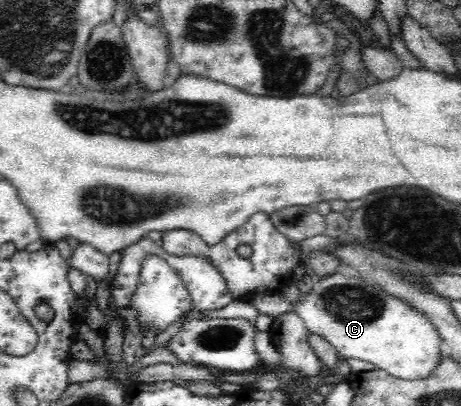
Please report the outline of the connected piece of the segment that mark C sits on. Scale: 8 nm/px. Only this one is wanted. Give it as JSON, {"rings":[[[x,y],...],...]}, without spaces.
{"rings":[[[336,272],[329,276],[316,279],[312,289],[298,296],[283,296],[280,291],[264,290],[249,292],[241,298],[258,309],[260,315],[278,317],[282,313],[294,311],[299,315],[310,333],[321,335],[336,348],[337,353],[346,360],[358,359],[376,366],[376,369],[386,371],[390,377],[402,380],[424,380],[428,378],[441,363],[443,338],[438,328],[431,322],[430,316],[424,315],[418,308],[412,307],[407,300],[388,294],[376,282],[370,282],[359,277],[346,277]]]}

